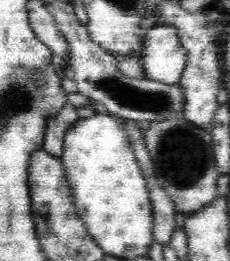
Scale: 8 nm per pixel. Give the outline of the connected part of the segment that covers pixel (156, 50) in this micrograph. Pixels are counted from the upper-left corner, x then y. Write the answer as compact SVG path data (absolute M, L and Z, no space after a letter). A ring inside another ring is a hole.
M158 23L148 30L145 37L145 49L140 57L140 61L143 61L144 78L161 83L180 83L188 55L185 52L185 46L180 43L179 29L173 25Z

